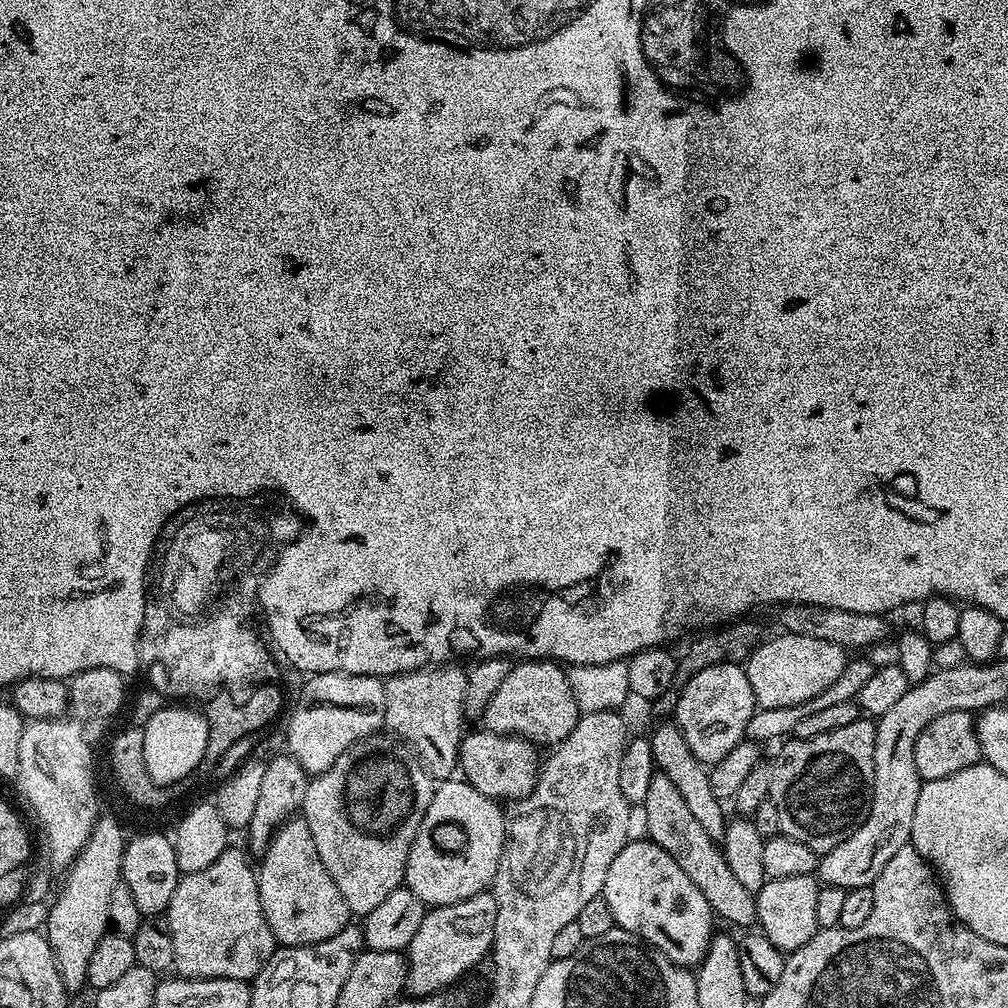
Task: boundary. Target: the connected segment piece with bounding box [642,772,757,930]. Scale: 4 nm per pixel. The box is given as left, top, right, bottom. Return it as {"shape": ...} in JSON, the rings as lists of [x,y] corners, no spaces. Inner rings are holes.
{"shape":[[[656,773],[650,780],[649,791],[646,793],[642,805],[642,811],[644,811],[644,822],[648,832],[647,837],[652,839],[655,844],[662,846],[674,862],[678,863],[678,866],[685,871],[686,876],[690,878],[690,882],[697,886],[698,890],[702,891],[706,900],[710,902],[713,913],[720,919],[724,918],[726,921],[740,926],[742,930],[749,929],[756,924],[756,900],[755,895],[746,890],[742,886],[742,882],[738,881],[738,878],[730,871],[730,866],[726,865],[723,849],[706,834],[706,830],[702,829],[694,814],[687,809],[686,802],[682,799],[682,794],[679,793],[674,787],[674,782],[670,781],[670,778],[662,773]]]}

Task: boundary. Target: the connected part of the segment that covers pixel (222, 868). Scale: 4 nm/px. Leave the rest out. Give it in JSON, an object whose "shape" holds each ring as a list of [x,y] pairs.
{"shape":[[[229,846],[222,855],[214,858],[214,862],[210,862],[210,866],[206,866],[206,870],[181,875],[174,898],[170,898],[166,923],[174,938],[174,968],[185,980],[234,978],[251,982],[278,947],[266,922],[266,914],[262,914],[257,869],[248,861],[249,853],[241,848]]]}

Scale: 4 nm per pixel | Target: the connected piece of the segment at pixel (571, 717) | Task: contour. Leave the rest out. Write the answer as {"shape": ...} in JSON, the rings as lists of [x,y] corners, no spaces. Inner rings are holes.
{"shape":[[[524,660],[513,663],[506,678],[502,678],[502,686],[494,690],[494,698],[490,698],[490,706],[486,706],[482,724],[487,731],[496,732],[499,736],[521,736],[537,746],[555,746],[560,744],[574,730],[581,718],[581,710],[571,694],[567,671],[551,660]]]}

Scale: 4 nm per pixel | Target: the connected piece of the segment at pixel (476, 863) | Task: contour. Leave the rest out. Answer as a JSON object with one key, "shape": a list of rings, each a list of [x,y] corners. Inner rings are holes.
{"shape":[[[463,778],[439,781],[430,798],[430,806],[426,806],[426,814],[418,826],[418,834],[410,846],[403,887],[411,890],[425,906],[462,902],[466,898],[474,898],[474,894],[489,891],[504,853],[505,835],[505,809],[491,796],[474,790],[474,786]]]}

